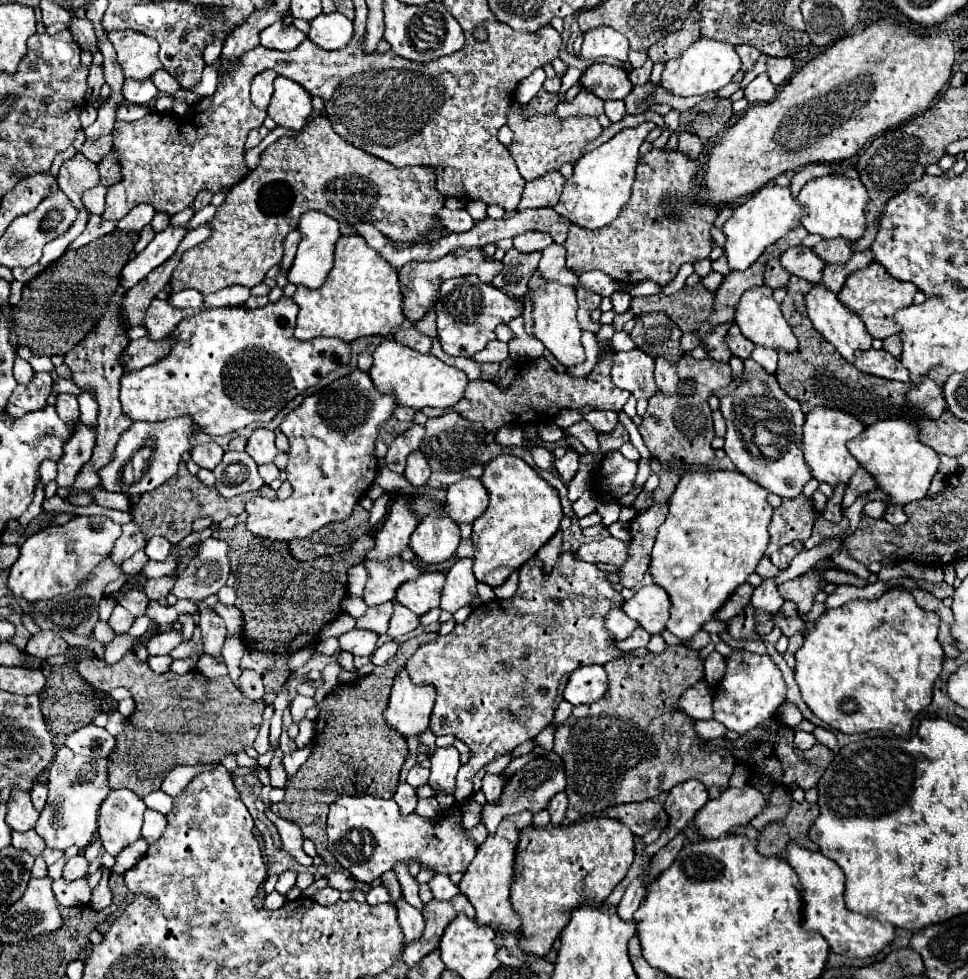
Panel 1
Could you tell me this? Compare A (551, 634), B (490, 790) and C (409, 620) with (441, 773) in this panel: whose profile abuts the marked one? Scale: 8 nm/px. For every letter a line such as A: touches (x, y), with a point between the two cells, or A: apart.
A: touches (455, 779)
B: apart
C: apart

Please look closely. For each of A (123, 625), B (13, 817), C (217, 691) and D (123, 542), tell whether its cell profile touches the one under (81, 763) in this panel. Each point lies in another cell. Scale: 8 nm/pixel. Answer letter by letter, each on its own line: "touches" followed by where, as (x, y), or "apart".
A: apart
B: touches (37, 819)
C: touches (107, 774)
D: apart

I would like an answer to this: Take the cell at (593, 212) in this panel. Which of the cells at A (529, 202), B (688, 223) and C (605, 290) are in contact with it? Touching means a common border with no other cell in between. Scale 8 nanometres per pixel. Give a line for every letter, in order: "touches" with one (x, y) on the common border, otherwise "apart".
A: touches (561, 193)
B: touches (620, 210)
C: apart

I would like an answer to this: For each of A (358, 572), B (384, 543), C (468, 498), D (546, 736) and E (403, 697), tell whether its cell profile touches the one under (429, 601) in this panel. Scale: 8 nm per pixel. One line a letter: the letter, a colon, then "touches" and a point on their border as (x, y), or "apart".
A: apart
B: apart
C: apart
D: apart
E: apart

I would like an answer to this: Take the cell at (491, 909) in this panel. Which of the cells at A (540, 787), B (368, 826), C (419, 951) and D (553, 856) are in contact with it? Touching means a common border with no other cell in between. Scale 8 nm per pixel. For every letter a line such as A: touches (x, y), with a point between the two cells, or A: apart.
A: touches (508, 816)
B: touches (472, 860)
C: touches (469, 902)
D: touches (513, 878)

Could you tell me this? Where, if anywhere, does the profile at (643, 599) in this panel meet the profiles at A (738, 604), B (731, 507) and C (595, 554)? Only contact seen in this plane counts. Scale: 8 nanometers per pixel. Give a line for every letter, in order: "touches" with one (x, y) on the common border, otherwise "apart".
A: apart
B: touches (668, 601)
C: apart

